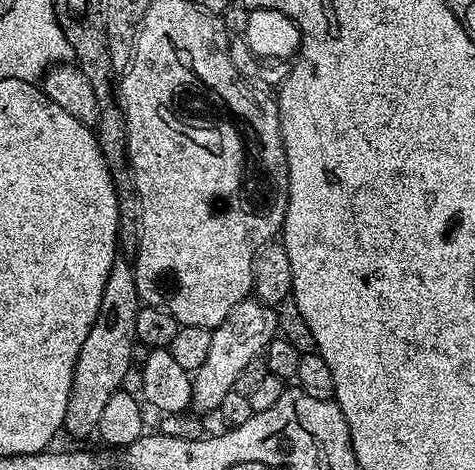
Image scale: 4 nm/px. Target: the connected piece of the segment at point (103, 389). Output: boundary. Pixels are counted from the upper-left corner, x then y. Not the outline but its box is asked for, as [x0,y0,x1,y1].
[63,260,142,438]

